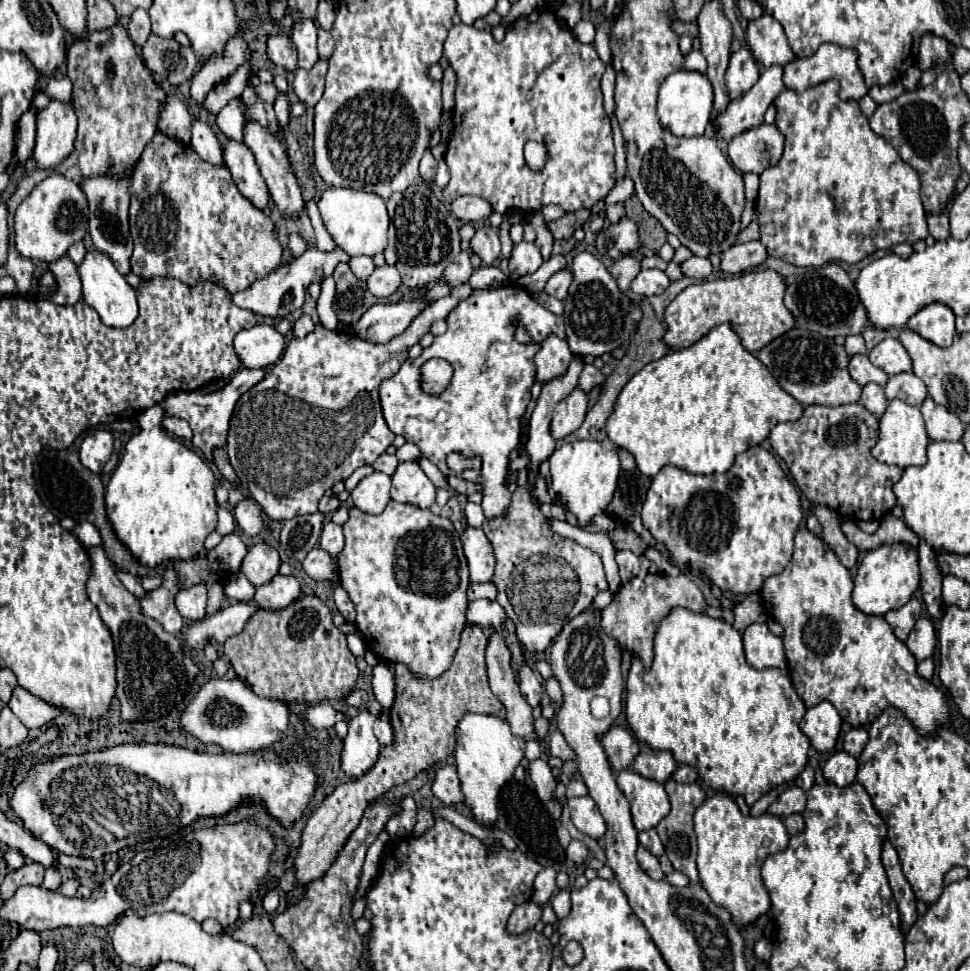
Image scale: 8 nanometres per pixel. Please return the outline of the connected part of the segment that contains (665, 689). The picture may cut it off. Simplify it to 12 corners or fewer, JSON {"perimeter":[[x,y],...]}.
{"perimeter":[[671,608],[633,734],[753,806],[809,740],[787,670],[741,632]]}

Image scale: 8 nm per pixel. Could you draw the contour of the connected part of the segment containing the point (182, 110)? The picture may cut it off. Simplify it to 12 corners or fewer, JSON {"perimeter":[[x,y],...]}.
{"perimeter":[[181,98],[161,100],[157,132],[189,142],[191,116]]}

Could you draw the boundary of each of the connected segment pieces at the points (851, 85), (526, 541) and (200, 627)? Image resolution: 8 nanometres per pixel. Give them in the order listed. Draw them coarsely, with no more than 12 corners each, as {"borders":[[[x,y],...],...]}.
{"borders":[[[823,44],[811,58],[785,66],[789,90],[831,78],[843,100],[869,92],[853,48]],[[527,488],[485,520],[497,602],[529,652],[609,588]],[[237,602],[183,630],[187,650],[221,646],[257,608]]]}

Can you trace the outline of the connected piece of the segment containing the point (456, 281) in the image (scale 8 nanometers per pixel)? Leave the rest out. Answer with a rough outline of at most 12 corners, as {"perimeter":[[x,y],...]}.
{"perimeter":[[459,254],[443,272],[453,286],[465,284],[471,276],[469,254]]}

